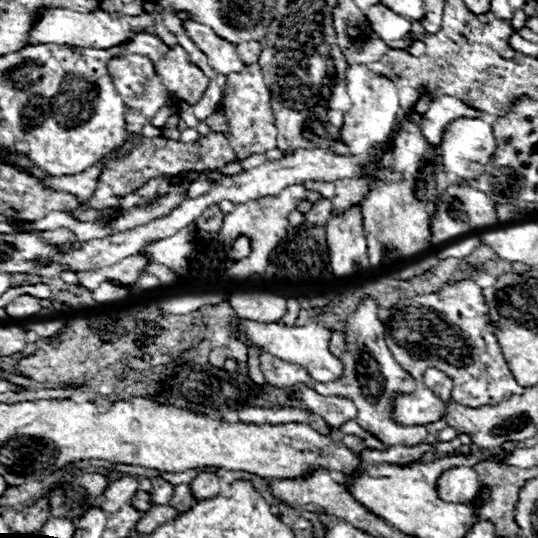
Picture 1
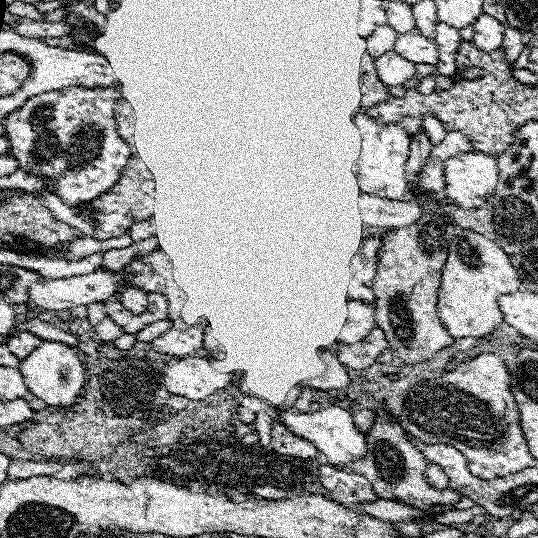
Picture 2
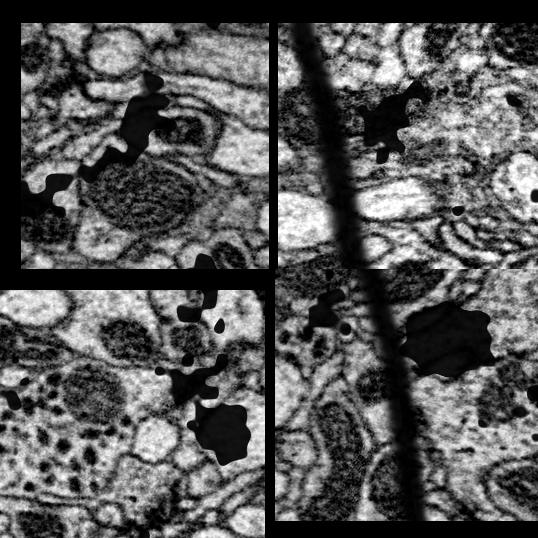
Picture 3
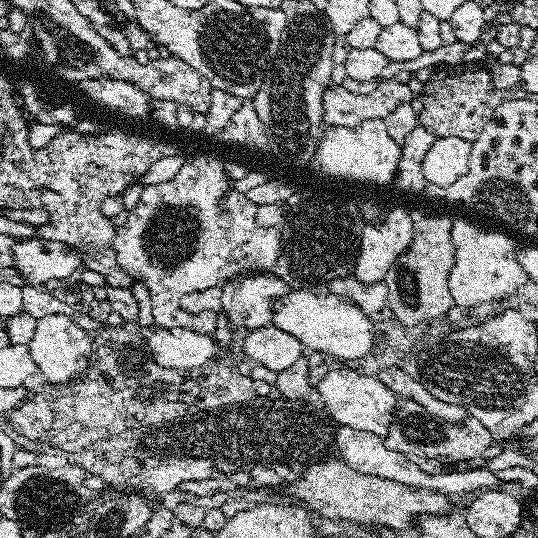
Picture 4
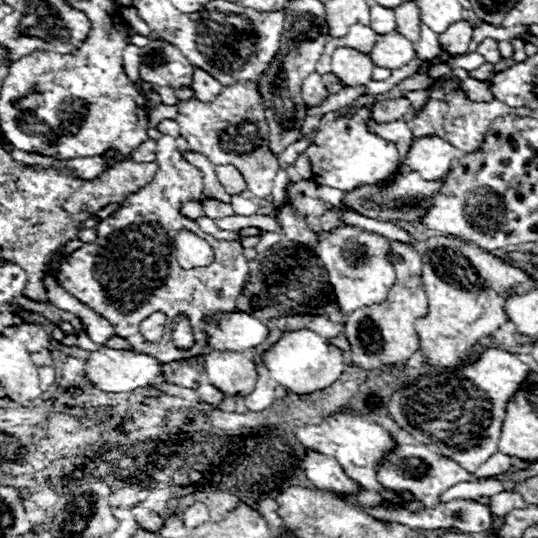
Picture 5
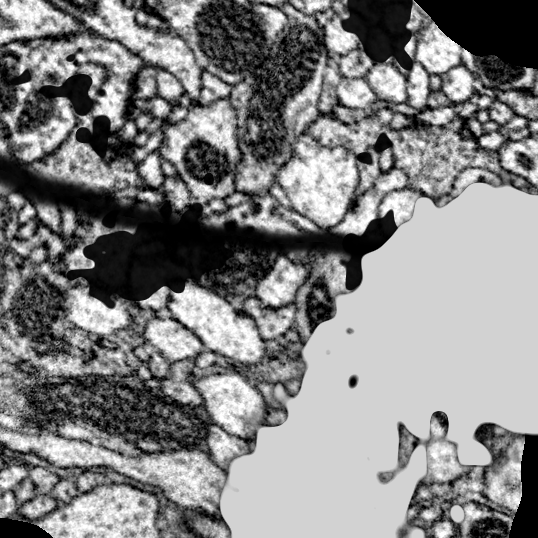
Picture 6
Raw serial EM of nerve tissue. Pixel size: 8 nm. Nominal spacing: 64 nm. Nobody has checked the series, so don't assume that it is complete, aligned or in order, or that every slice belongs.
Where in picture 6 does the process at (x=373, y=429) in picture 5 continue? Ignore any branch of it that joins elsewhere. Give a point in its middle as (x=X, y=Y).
(x=239, y=408)

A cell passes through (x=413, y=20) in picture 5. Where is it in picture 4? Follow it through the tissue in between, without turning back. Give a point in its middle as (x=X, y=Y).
(x=410, y=4)

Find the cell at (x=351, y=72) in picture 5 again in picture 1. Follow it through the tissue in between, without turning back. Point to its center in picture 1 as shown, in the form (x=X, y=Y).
(x=385, y=23)

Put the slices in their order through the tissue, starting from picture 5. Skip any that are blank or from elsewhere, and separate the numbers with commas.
5, 3, 4, 6, 2, 1

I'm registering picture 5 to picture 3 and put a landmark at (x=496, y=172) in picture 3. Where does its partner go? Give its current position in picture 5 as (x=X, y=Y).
(x=46, y=383)

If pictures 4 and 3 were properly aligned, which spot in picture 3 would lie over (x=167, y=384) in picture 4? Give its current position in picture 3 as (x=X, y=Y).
(x=396, y=167)

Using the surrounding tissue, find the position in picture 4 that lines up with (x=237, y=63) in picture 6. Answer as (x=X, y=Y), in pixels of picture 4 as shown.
(x=247, y=72)

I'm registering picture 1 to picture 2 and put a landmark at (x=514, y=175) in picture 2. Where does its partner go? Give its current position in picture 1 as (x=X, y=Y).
(x=507, y=139)

